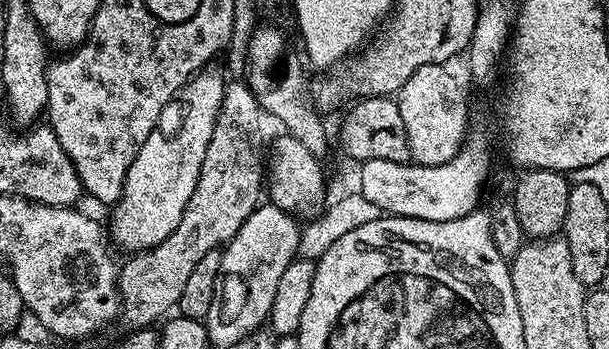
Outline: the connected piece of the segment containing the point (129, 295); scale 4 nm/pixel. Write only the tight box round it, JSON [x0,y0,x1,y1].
[119,83,278,329]

